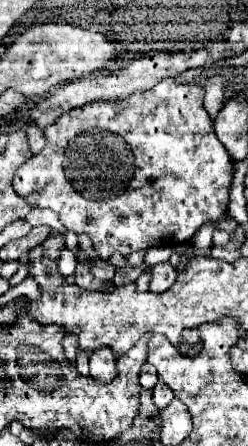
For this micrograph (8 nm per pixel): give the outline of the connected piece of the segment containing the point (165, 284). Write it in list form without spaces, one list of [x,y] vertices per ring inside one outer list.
[[[167,262],[167,264],[155,264],[153,270],[151,270],[151,282],[149,282],[149,292],[165,292],[169,290],[169,286],[173,286],[177,278],[177,272],[175,268]]]

